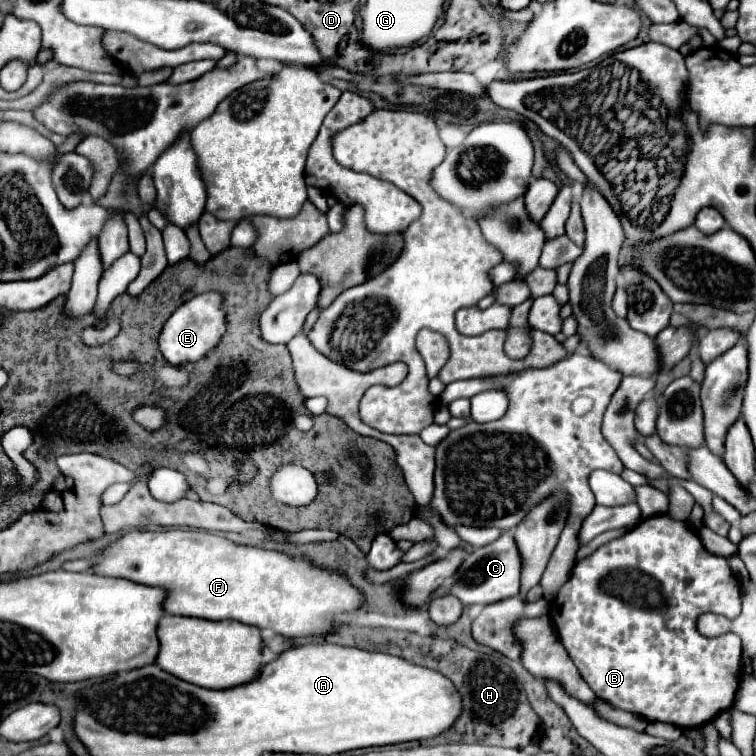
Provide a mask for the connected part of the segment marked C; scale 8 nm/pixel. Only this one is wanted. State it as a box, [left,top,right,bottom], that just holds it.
[444,532,520,606]

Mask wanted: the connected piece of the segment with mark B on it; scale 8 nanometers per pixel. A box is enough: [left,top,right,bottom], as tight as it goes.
[550,514,742,728]

